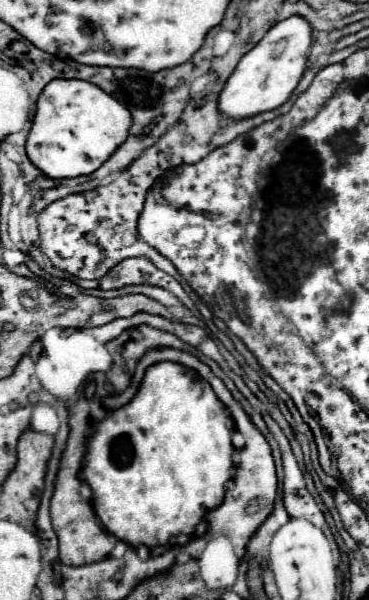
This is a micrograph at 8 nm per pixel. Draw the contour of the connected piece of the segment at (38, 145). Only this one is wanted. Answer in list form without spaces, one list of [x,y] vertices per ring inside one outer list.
[[[53,79],[37,99],[27,157],[51,179],[91,175],[125,143],[129,127],[131,113],[101,87],[81,79]]]

